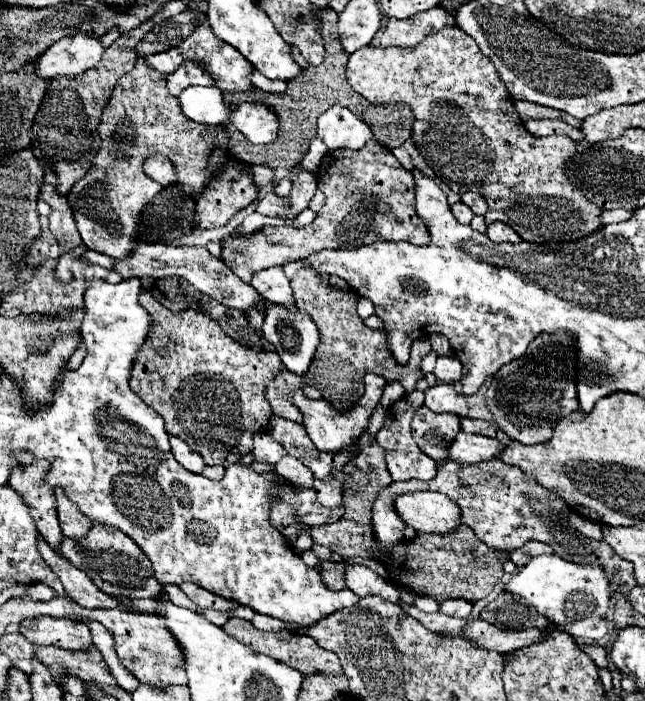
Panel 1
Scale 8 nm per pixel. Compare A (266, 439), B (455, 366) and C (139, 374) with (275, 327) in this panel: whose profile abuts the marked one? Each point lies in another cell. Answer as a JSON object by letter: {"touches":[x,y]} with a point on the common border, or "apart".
{"A":"apart","B":"apart","C":{"touches":[280,359]}}

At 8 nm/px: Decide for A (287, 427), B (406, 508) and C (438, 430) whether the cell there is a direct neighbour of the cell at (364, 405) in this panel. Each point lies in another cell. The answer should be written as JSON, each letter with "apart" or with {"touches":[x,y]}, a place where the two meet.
{"A":{"touches":[306,432]},"B":"apart","C":"apart"}

